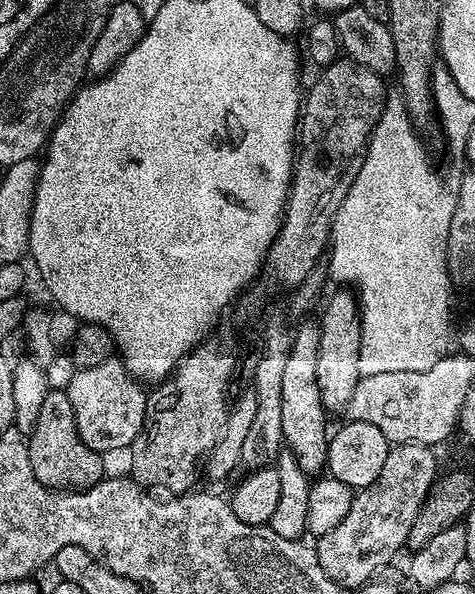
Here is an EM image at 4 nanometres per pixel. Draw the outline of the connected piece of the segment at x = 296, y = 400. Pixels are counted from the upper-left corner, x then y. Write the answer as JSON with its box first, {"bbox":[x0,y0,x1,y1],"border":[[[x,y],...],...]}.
{"bbox":[282,320,330,475],"border":[[[315,320],[304,321],[292,333],[292,349],[286,355],[282,378],[282,435],[284,444],[298,459],[298,467],[309,475],[325,472],[328,463],[330,429],[324,426],[326,411],[318,391],[318,339],[320,327]]]}

